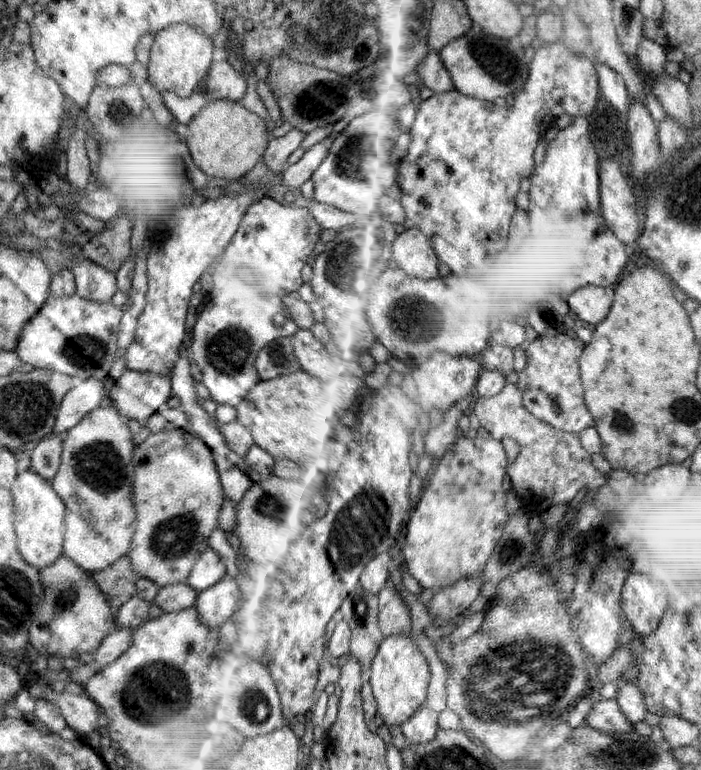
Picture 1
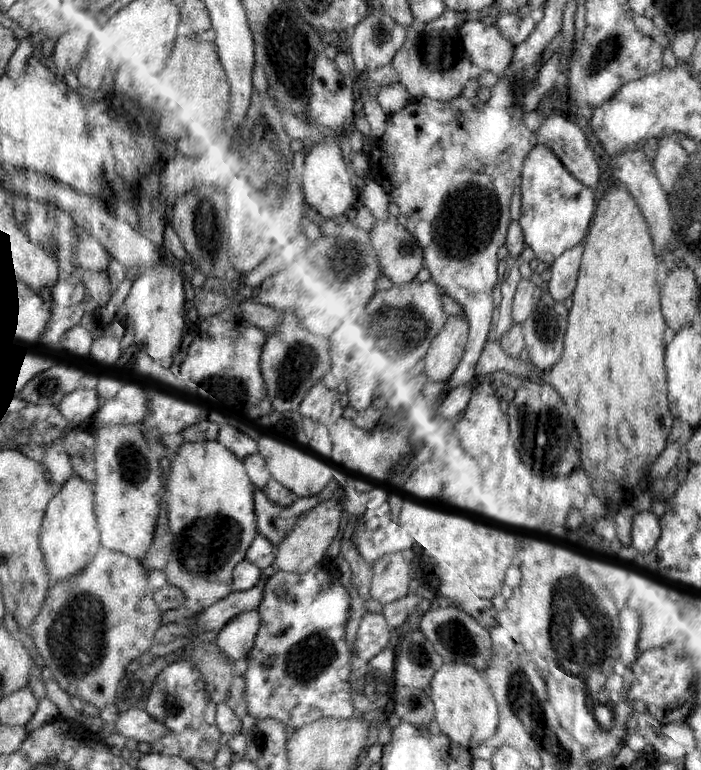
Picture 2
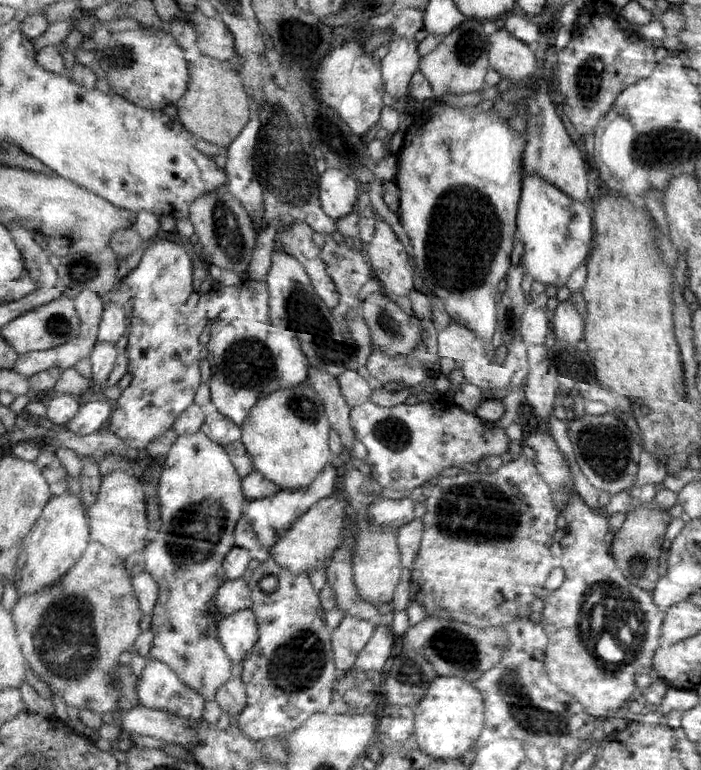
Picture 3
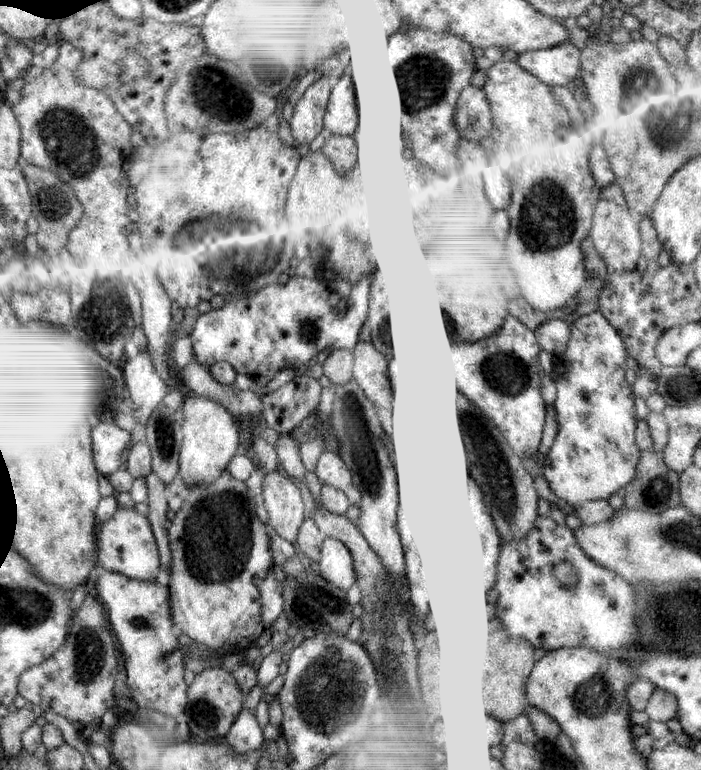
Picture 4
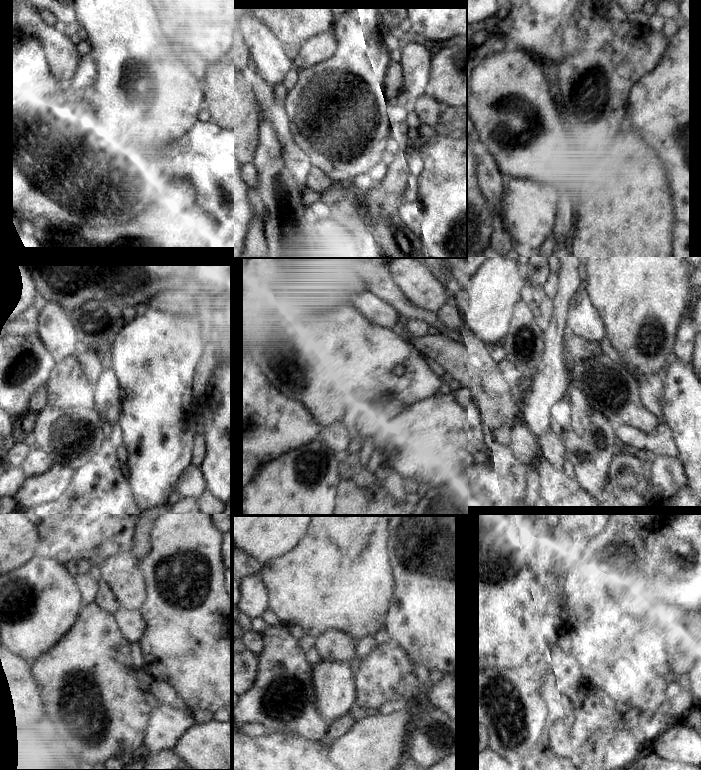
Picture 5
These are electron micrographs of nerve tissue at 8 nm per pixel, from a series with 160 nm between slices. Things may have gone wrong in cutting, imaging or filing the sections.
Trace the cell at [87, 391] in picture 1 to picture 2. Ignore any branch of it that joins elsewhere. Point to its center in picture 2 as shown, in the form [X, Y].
[79, 405]

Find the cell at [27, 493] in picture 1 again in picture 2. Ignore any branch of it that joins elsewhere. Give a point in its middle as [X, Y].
[71, 534]

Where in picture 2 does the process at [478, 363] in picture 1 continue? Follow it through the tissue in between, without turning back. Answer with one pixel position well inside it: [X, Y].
[449, 350]

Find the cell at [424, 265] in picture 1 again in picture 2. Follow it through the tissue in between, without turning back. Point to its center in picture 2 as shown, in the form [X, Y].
[404, 260]

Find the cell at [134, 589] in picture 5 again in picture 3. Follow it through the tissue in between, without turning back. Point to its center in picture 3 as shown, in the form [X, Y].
[119, 517]

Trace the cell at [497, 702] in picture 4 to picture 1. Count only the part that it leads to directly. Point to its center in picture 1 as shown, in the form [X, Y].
[228, 141]

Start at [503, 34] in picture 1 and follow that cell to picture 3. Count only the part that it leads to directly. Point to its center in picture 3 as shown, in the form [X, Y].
[510, 58]

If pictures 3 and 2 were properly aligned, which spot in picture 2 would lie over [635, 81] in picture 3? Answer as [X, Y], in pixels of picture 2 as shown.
[641, 75]

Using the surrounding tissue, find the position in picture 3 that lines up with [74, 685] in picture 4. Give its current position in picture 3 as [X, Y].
[605, 67]

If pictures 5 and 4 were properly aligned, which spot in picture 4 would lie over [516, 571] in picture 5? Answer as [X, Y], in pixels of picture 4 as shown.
[187, 219]

